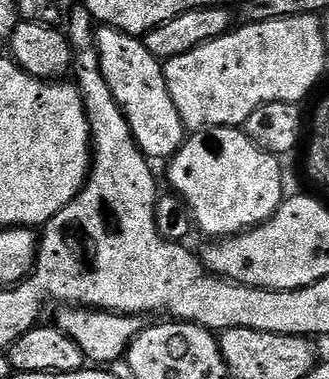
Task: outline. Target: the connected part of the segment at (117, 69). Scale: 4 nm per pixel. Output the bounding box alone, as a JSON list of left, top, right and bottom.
[96,26,188,160]

